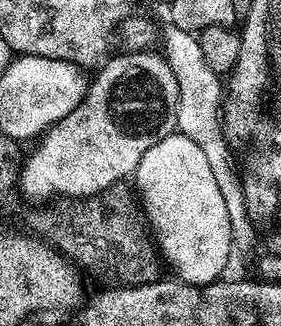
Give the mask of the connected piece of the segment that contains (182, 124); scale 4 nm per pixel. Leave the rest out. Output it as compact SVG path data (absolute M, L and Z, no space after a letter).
M168 23L161 32L162 43L165 44L165 59L173 70L173 78L177 78L177 129L187 136L205 154L205 159L213 170L213 178L217 178L217 186L221 190L221 198L225 198L225 210L229 213L229 230L231 243L236 249L247 252L255 244L257 226L252 223L247 213L247 199L243 196L241 176L235 173L231 162L231 150L228 137L223 130L223 98L225 84L220 73L209 70L205 58L201 54L199 37L194 32L177 30L177 26Z

